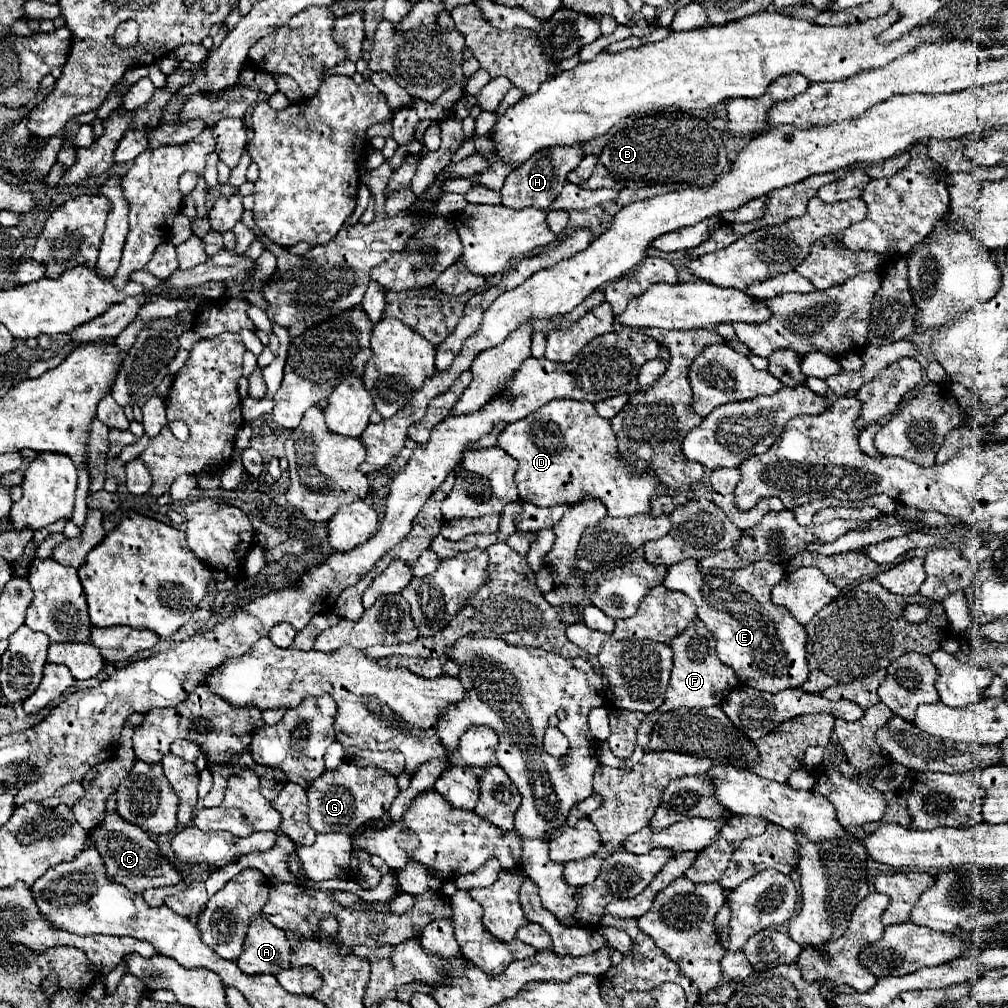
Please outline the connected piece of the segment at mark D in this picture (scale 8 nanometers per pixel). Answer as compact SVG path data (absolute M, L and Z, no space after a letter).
M553 400L527 418L509 424L499 436L497 446L503 448L509 456L519 462L519 470L515 474L515 484L519 488L519 496L525 502L535 506L555 506L561 502L581 502L587 496L601 500L609 512L609 516L635 516L645 514L649 510L651 496L659 494L657 476L649 474L627 474L623 466L615 460L617 440L609 420L597 416L595 406L591 402L575 402L575 400Z

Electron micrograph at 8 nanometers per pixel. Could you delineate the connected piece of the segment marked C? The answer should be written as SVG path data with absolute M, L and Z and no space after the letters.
M105 810L103 814L103 822L99 822L95 828L89 830L91 842L93 846L99 850L105 868L107 868L107 876L119 884L123 884L129 892L145 892L149 888L157 888L157 886L171 886L181 882L181 874L161 856L157 844L143 834L143 830L139 830L139 826L125 822L125 818L121 818L115 810Z

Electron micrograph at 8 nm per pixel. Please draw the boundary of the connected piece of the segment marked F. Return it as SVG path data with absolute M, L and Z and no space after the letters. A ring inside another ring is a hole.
M695 620L681 634L677 634L669 646L673 648L673 670L671 670L671 680L669 680L669 688L661 712L675 710L681 706L703 708L703 706L721 704L725 694L739 686L739 678L735 676L735 670L731 666L725 666L717 658L715 638L711 636L711 632L707 634L697 632L695 636Z

